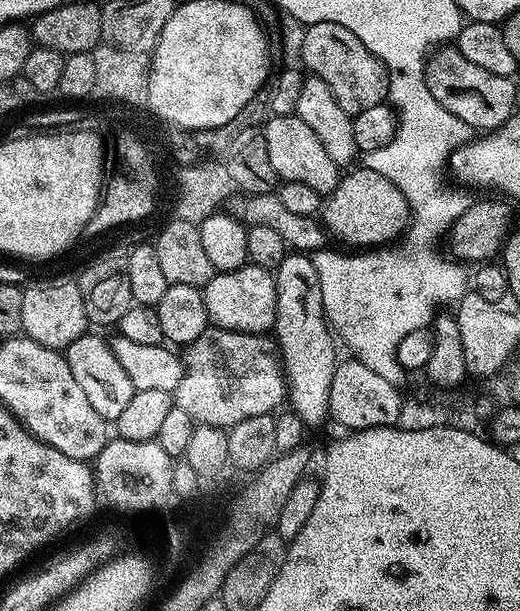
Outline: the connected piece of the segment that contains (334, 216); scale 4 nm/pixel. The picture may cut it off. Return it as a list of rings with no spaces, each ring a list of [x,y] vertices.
[[[364,167],[342,176],[333,194],[324,202],[324,213],[326,230],[349,245],[359,245],[355,247],[388,246],[388,241],[395,240],[408,227],[409,221],[411,225],[411,206],[403,191],[399,191],[391,179],[383,179],[383,175]]]

